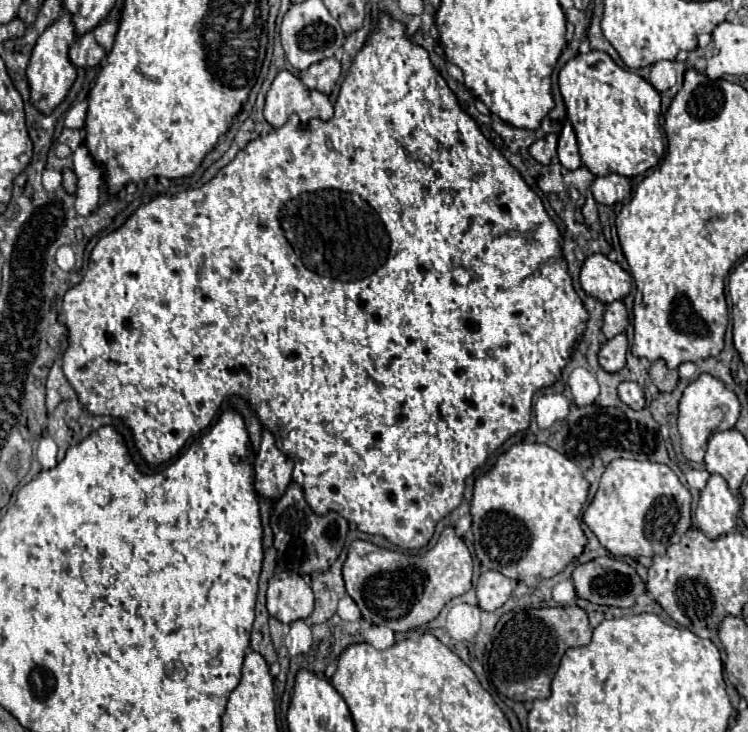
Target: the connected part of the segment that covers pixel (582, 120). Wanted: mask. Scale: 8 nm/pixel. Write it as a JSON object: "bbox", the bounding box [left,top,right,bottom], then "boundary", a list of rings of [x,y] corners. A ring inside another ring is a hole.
{"bbox":[559,50,665,176],"boundary":[[[591,50],[587,54],[577,54],[573,60],[569,60],[561,72],[559,72],[559,90],[565,100],[567,116],[573,124],[573,130],[577,134],[579,154],[583,164],[591,170],[595,176],[605,174],[621,174],[621,176],[637,176],[647,172],[649,168],[657,166],[665,146],[663,146],[663,134],[659,126],[659,112],[661,112],[661,94],[639,74],[633,74],[625,68],[619,68],[607,52]]]}

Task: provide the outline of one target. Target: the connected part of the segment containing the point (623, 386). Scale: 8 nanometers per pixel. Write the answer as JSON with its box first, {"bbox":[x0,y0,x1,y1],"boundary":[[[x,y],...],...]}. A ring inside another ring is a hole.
{"bbox":[619,382,645,410],"boundary":[[[621,382],[619,384],[619,398],[631,406],[633,410],[645,408],[645,394],[637,382]]]}

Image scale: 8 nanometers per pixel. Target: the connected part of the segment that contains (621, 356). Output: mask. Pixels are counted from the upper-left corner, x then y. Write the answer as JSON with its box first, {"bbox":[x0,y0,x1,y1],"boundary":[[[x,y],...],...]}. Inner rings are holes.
{"bbox":[599,334,627,372],"boundary":[[[617,334],[615,338],[607,340],[599,350],[599,364],[607,372],[619,372],[625,366],[625,354],[627,354],[627,336]]]}

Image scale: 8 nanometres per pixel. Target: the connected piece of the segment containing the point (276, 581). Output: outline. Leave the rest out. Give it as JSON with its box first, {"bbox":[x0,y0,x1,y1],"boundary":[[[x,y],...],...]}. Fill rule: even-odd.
{"bbox":[267,572,313,624],"boundary":[[[281,572],[269,580],[267,610],[283,624],[305,620],[313,612],[311,586],[291,572]]]}

